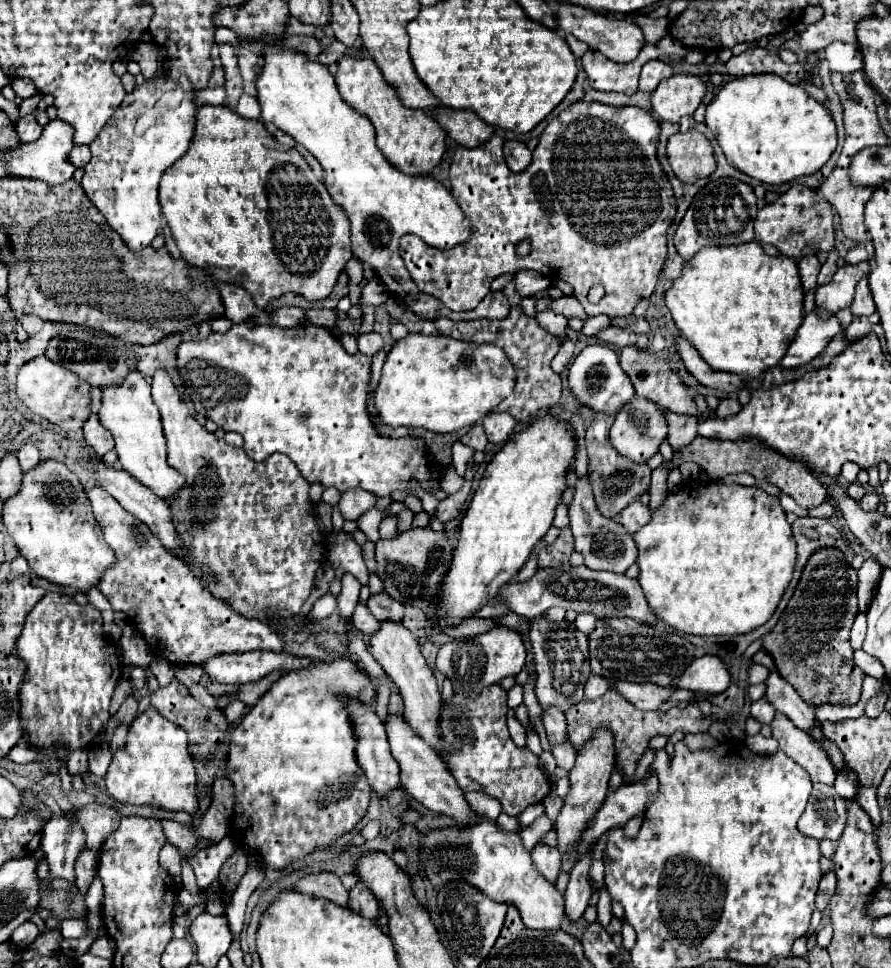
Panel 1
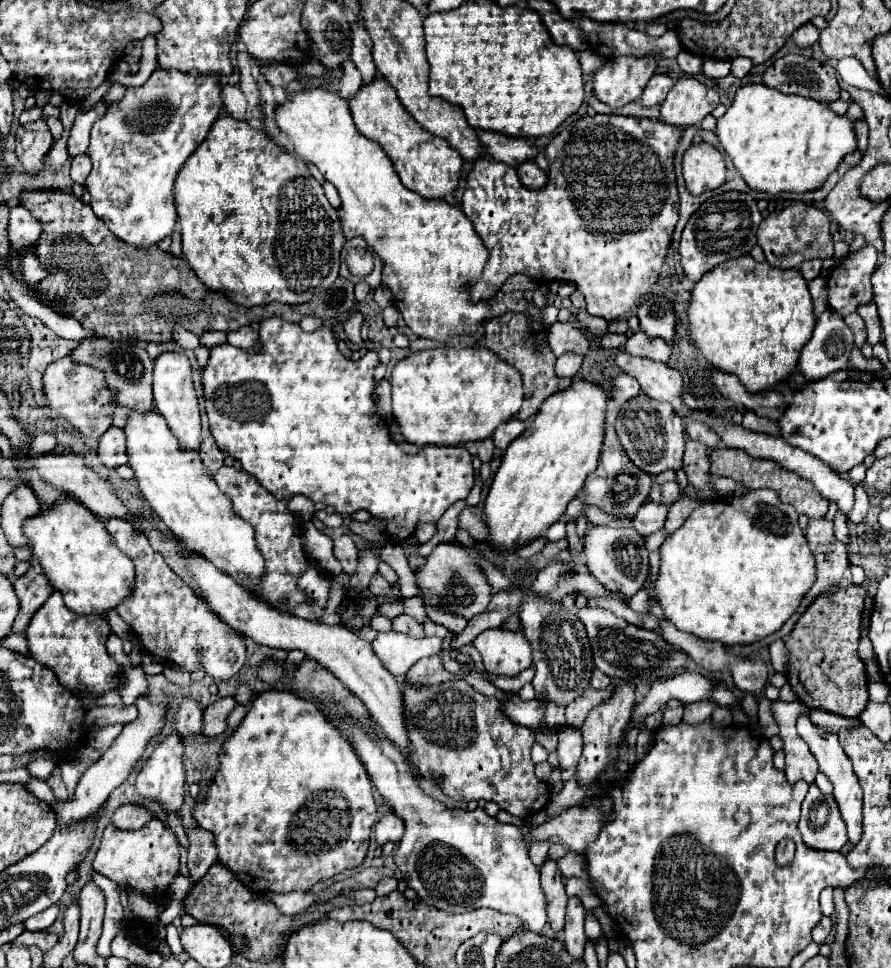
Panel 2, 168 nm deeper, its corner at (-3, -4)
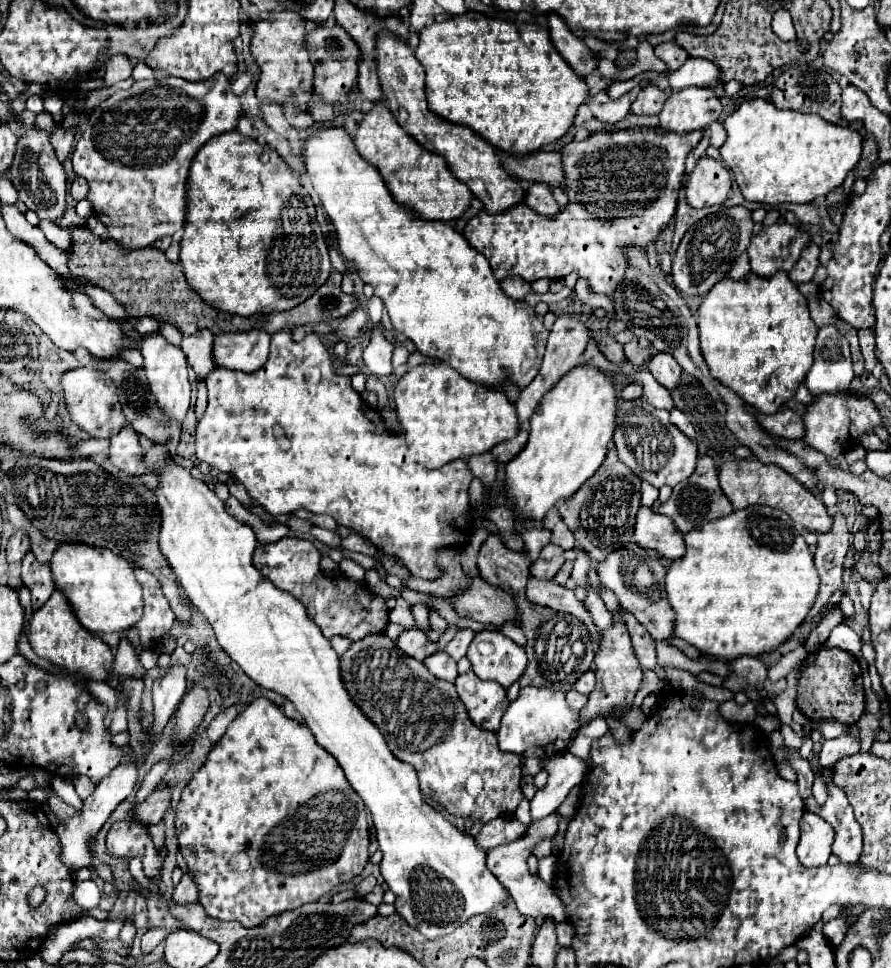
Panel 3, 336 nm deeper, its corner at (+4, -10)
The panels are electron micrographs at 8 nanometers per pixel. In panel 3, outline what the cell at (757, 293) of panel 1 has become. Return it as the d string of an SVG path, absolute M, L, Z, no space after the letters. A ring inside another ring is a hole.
M749 274L743 280L723 278L703 298L697 314L703 358L715 380L737 392L761 414L775 414L787 400L795 396L799 384L805 382L805 376L813 364L815 338L819 328L809 316L805 296L797 290L787 274L775 274L773 278L757 278L755 274Z

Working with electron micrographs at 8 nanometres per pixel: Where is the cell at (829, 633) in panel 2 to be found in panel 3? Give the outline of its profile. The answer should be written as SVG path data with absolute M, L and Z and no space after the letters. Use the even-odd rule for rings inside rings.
M823 648L817 654L817 664L805 668L799 678L797 708L813 722L837 720L845 726L853 726L865 712L865 692L857 658L839 648Z

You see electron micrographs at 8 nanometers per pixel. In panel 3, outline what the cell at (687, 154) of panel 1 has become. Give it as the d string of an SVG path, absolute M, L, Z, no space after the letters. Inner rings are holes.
M701 158L685 186L689 206L697 210L723 204L729 196L729 190L731 174L719 160L713 158Z

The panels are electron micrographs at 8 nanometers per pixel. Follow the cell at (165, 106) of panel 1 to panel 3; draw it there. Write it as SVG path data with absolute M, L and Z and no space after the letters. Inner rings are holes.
M215 74L205 82L187 82L167 76L163 80L141 80L129 90L115 92L89 114L81 130L81 138L73 150L73 170L89 182L87 200L93 204L95 216L107 226L109 236L129 248L145 248L161 236L173 236L185 224L187 178L189 168L203 144L213 136L237 128L241 112L239 96L231 92L229 78Z

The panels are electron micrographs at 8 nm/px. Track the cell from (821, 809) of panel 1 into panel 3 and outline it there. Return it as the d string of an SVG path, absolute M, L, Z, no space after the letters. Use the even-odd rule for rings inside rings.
M805 810L801 818L801 840L797 846L797 858L805 868L827 864L831 856L833 828L821 820L815 812Z

